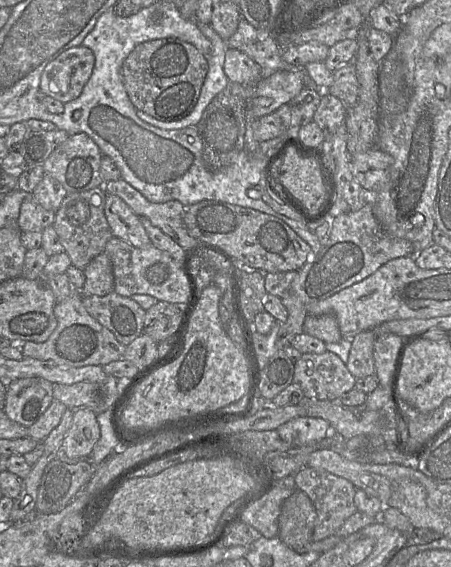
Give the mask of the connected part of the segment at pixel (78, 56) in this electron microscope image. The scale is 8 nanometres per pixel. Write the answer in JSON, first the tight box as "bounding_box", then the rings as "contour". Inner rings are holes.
{"bounding_box":[40,45,94,104],"contour":[[[84,45],[65,50],[44,68],[40,90],[63,104],[73,101],[81,95],[94,64],[94,53]]]}

